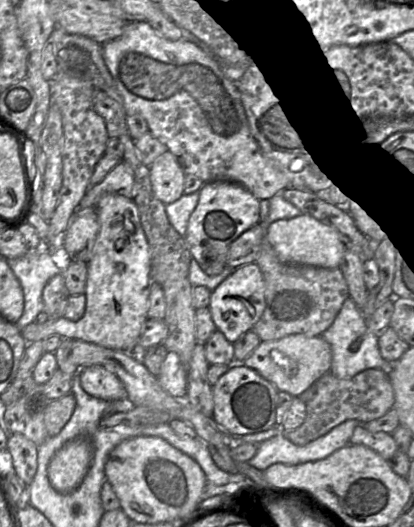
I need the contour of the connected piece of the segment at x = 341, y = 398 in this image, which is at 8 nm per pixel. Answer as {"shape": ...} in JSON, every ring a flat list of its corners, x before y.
{"shape":[[369,368,344,379,329,371,315,384,316,392,313,398,305,402,306,418,303,424,296,429,281,429,281,433,296,445,306,445,348,419,366,424,383,416,395,404,395,392,390,375,380,368]]}

